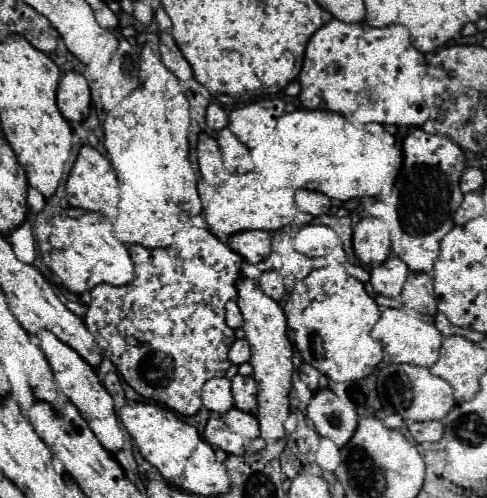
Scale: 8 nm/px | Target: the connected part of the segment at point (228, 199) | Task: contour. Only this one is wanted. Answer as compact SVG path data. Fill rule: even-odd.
M240 173L240 175L230 175L216 191L214 199L206 205L206 223L212 231L222 233L226 237L238 233L238 231L248 231L248 229L266 229L266 231L278 231L288 225L292 225L294 217L298 215L296 199L294 199L294 189L272 189L272 191L262 191L258 183L258 173Z

